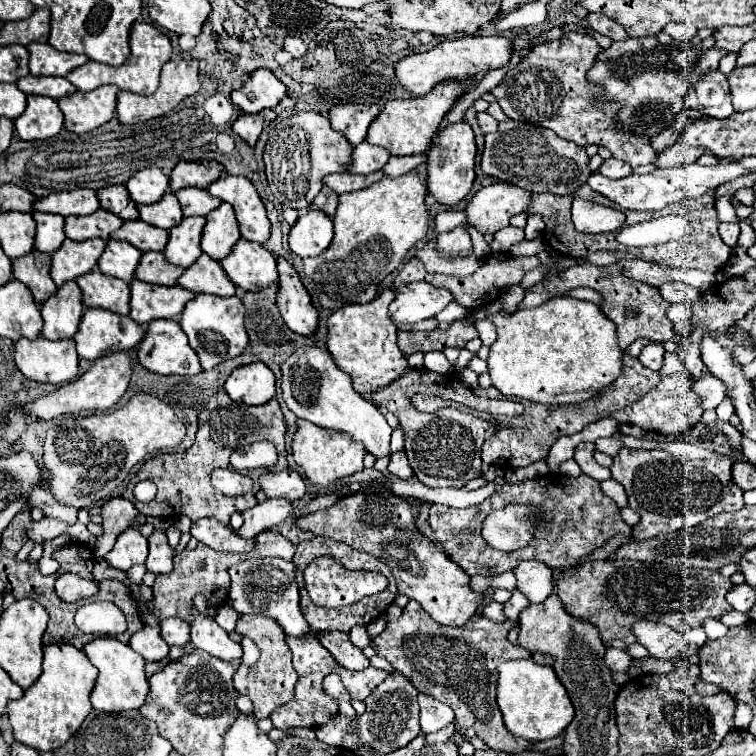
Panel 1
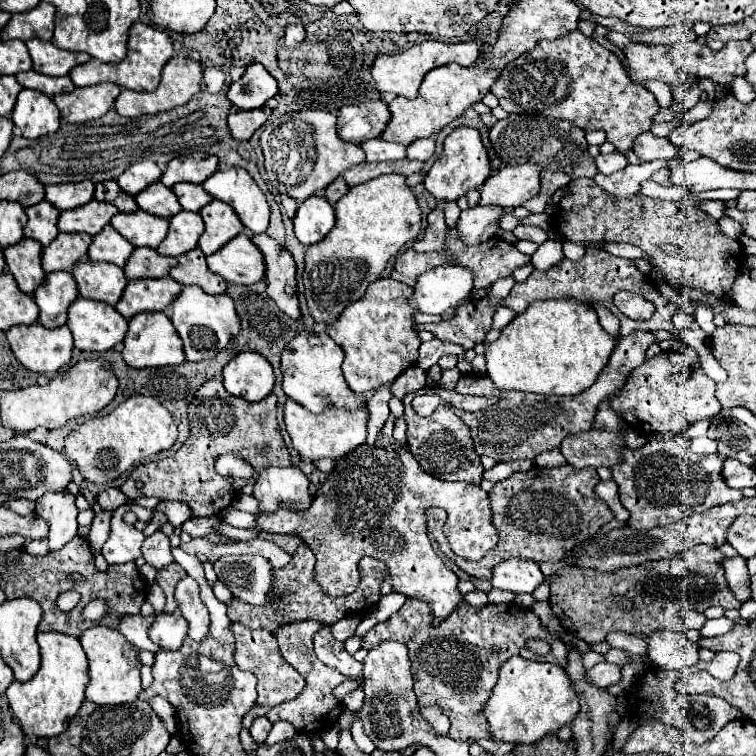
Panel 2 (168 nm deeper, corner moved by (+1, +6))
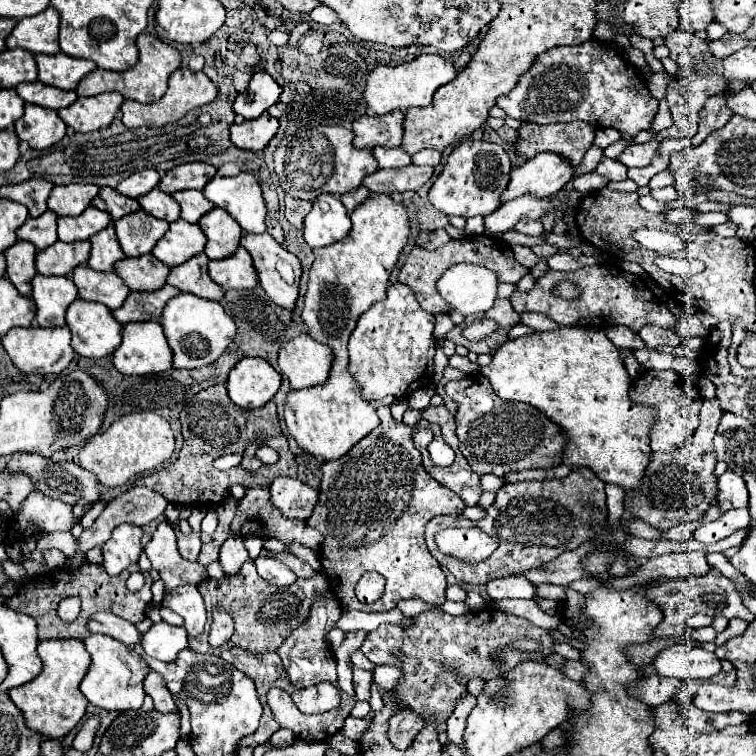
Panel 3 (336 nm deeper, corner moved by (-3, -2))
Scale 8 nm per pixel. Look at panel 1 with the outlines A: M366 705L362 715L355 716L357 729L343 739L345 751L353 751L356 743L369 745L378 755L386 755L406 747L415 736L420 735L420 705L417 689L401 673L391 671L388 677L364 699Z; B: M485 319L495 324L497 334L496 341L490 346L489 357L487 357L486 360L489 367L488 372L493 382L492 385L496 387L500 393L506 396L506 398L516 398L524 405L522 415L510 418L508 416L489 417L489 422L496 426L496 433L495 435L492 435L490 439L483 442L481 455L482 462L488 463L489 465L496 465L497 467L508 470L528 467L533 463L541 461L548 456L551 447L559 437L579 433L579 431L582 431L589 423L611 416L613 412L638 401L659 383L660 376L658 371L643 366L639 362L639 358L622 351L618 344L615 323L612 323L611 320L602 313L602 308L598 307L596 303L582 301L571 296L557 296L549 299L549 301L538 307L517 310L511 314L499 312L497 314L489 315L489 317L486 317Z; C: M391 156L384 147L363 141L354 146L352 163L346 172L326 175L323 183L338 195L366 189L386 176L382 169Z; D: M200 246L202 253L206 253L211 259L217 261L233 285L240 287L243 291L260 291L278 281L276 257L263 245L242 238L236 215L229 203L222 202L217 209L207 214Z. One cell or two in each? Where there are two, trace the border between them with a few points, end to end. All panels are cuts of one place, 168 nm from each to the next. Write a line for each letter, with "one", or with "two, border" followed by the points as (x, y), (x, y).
A: one
B: two, border (623, 352), (618, 375), (589, 398), (573, 403), (555, 404), (527, 399), (521, 401)
C: two, border (381, 170), (373, 170), (366, 174), (346, 172)
D: two, border (241, 238), (233, 245), (225, 257), (217, 261)

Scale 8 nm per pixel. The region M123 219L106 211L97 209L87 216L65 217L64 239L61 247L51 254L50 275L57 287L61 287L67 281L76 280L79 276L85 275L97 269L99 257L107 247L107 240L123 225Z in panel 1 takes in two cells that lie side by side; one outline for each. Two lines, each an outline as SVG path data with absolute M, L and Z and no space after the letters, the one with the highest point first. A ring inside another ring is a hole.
M100 208L91 215L65 217L64 233L66 238L73 241L94 238L108 240L123 222L119 216Z
M65 238L61 247L51 254L50 275L57 287L76 280L97 269L99 257L107 247L107 240L94 238L73 241Z

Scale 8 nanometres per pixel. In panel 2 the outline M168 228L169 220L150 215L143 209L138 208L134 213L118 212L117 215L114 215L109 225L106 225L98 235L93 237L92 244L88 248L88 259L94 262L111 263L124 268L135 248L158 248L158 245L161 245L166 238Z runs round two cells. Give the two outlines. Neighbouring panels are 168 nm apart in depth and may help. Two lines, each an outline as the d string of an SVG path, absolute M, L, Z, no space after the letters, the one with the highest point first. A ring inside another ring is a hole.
M139 208L134 213L118 212L109 224L135 248L158 248L169 228L169 220L150 215Z
M109 224L93 237L92 244L88 248L88 259L124 268L134 250L135 247Z

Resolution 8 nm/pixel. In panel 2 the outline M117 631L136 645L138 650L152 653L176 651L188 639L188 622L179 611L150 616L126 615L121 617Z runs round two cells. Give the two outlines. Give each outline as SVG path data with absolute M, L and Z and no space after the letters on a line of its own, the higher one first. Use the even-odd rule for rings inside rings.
M179 611L172 614L156 614L156 621L150 626L149 637L161 650L176 651L187 640L188 622Z
M142 614L126 615L121 617L117 631L126 637L127 641L138 647L138 650L158 653L159 645L156 645L149 637L150 626L156 621L156 614L144 616Z

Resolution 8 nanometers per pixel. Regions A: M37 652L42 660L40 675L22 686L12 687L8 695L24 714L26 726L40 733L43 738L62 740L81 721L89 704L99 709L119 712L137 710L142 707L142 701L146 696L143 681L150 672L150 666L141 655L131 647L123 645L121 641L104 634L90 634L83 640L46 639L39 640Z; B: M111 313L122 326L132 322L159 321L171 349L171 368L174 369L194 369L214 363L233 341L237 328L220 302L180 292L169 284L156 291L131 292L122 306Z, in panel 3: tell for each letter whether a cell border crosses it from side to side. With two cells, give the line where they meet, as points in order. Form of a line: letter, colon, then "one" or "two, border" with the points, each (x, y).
A: two, border (83, 640), (82, 642), (90, 657), (90, 662), (78, 687), (89, 703)
B: two, border (180, 293), (173, 296), (163, 306), (159, 320)

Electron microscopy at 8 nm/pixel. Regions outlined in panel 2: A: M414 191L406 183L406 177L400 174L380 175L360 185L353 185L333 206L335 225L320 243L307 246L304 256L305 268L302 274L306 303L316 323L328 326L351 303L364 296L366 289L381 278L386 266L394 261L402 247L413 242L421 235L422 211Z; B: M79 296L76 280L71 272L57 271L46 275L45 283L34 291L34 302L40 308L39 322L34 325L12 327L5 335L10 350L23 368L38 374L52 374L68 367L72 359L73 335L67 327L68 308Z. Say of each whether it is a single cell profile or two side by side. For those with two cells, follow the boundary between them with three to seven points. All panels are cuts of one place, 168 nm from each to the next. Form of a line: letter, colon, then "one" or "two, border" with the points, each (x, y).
A: one
B: two, border (38, 323), (46, 328), (66, 326)

